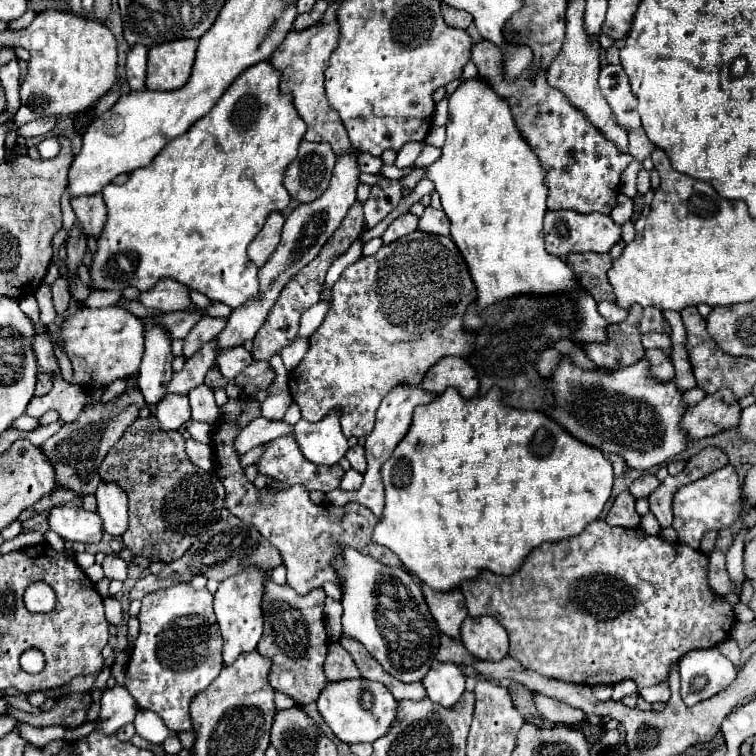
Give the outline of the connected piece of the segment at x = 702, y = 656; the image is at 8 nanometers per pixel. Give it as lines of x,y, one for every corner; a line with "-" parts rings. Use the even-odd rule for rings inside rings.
717,648
693,650
679,662
681,674
681,698
687,706
695,706
701,700
725,690
737,676
731,660
727,660
-
705,680
703,688
695,690
695,684

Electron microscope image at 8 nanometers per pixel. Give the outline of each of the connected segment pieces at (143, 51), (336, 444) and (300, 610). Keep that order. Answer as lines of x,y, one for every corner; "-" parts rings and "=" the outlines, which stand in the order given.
135,44
127,54
127,80
131,90
145,90
145,70
147,70
147,46
=
329,414
321,422
307,422
301,418
295,424
293,434
297,436
303,456
313,464
333,466
349,450
349,444
341,432
337,414
=
271,576
265,580
263,588
263,616
265,616
265,632
263,640
257,646
257,652
271,660
269,684
287,696
291,696
299,706
311,704
325,688
325,672
323,662
327,658
329,636
325,630
325,590
315,588
313,592
301,596
289,584
275,584

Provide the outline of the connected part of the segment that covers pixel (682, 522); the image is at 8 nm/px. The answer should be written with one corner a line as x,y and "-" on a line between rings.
727,464
723,470
711,472
701,480
681,486
673,498
673,528
679,534
679,542
689,544
691,548
699,548
699,542
705,532
731,526
741,516
739,498
741,498
741,482
731,464

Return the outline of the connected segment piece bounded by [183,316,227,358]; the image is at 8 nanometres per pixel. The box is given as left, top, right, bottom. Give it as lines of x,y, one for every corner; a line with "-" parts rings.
203,316
199,320
197,326
191,328
191,332
185,336
183,340
183,356
191,358
205,342
213,340
223,328
225,328
227,320
225,318
211,318
211,316

